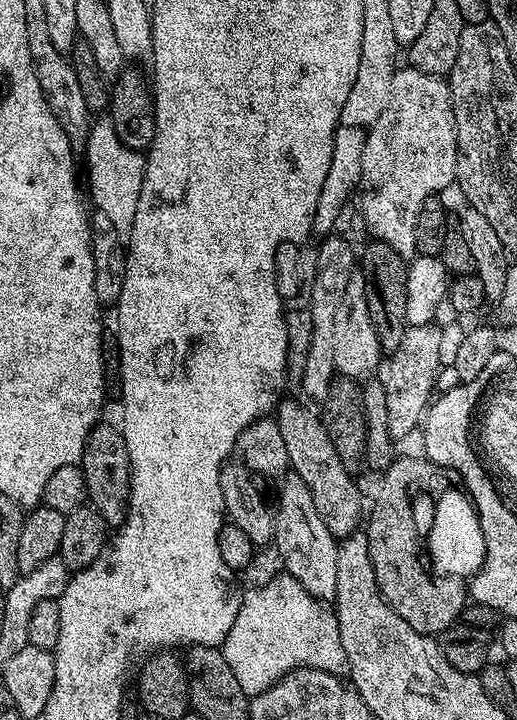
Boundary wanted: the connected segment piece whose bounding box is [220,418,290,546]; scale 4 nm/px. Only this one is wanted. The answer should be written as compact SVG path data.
M261 418L251 424L238 438L236 443L240 460L232 458L225 463L220 472L220 485L224 499L224 511L227 519L238 526L250 538L250 542L257 546L271 545L274 540L274 512L264 501L262 493L256 489L252 476L248 472L257 472L260 476L283 477L289 471L286 442L282 442L282 430L278 430L275 419Z

